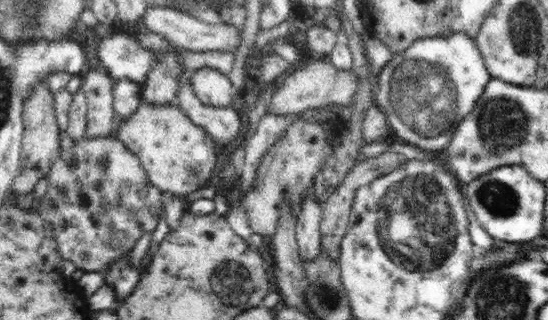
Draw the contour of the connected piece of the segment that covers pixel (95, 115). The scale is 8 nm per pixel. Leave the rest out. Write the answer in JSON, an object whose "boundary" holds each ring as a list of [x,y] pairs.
{"boundary":[[[92,70],[82,77],[81,91],[88,102],[87,127],[84,138],[110,135],[115,119],[113,86],[115,79],[103,71]]]}

